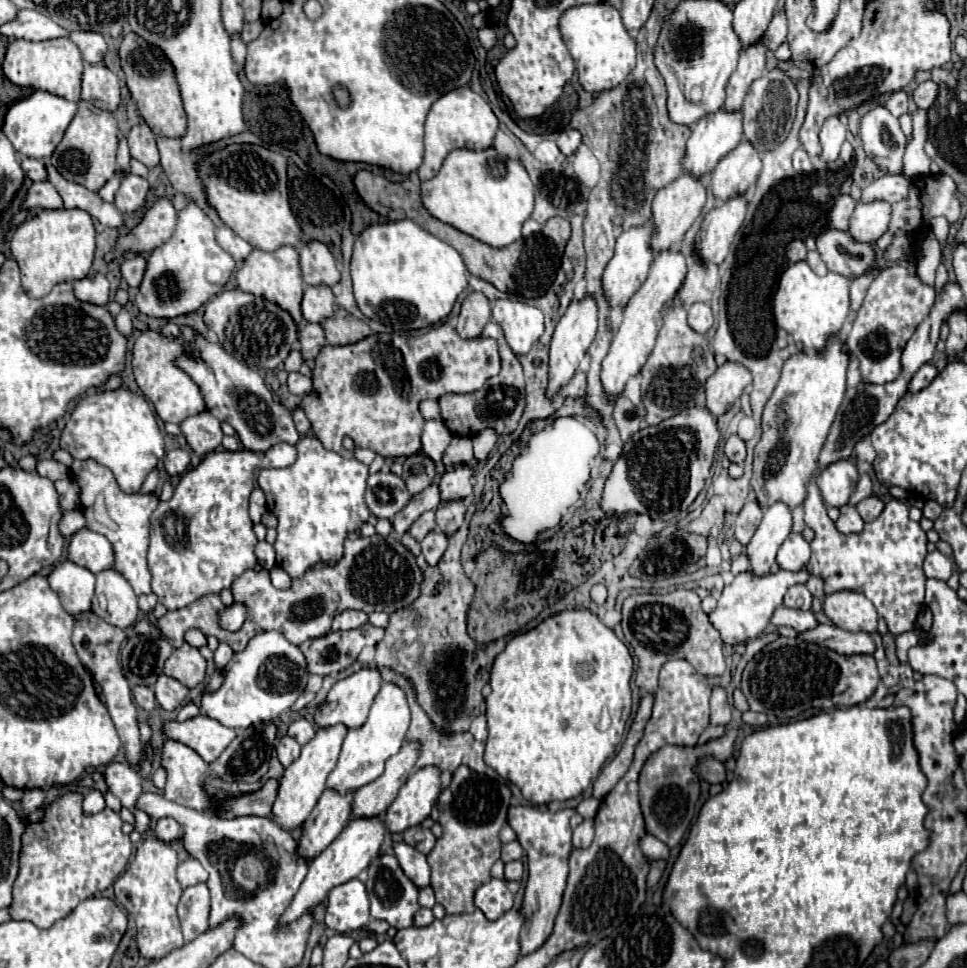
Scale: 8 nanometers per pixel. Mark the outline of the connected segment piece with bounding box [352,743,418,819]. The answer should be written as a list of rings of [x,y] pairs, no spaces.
[[[404,743],[402,749],[390,757],[386,761],[386,769],[384,773],[372,781],[370,785],[364,785],[362,789],[358,789],[354,793],[354,799],[352,799],[352,819],[358,819],[358,817],[364,817],[364,819],[370,819],[370,817],[380,817],[386,813],[386,809],[390,807],[390,803],[396,799],[398,795],[398,789],[404,785],[404,781],[408,779],[410,773],[414,773],[414,763],[418,759],[418,743]]]

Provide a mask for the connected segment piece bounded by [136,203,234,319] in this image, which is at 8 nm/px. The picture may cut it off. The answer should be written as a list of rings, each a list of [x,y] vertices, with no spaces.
[[[188,203],[188,207],[180,211],[170,241],[156,247],[148,257],[144,281],[136,293],[136,305],[144,315],[166,319],[188,315],[222,291],[234,269],[234,259],[216,243],[214,231],[212,221],[194,203]]]

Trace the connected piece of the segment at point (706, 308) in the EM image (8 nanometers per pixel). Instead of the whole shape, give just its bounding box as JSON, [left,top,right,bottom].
[688,303,712,335]

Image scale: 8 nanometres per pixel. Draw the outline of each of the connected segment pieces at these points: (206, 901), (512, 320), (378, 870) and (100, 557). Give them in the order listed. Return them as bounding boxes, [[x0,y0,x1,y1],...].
[[178,883,210,941],[492,299,544,355],[366,855,418,929],[68,529,114,575]]

